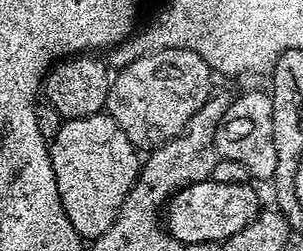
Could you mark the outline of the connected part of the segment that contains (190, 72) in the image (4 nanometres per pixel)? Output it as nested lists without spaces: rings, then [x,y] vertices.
[[[165,48],[159,53],[146,54],[133,60],[133,64],[123,67],[112,77],[105,113],[119,125],[121,132],[125,132],[125,136],[129,136],[129,140],[135,147],[164,146],[166,142],[186,130],[197,108],[201,108],[201,104],[205,104],[205,100],[211,97],[213,93],[211,78],[213,79],[211,66],[205,64],[205,60],[201,60],[197,52],[189,52],[185,48]]]

